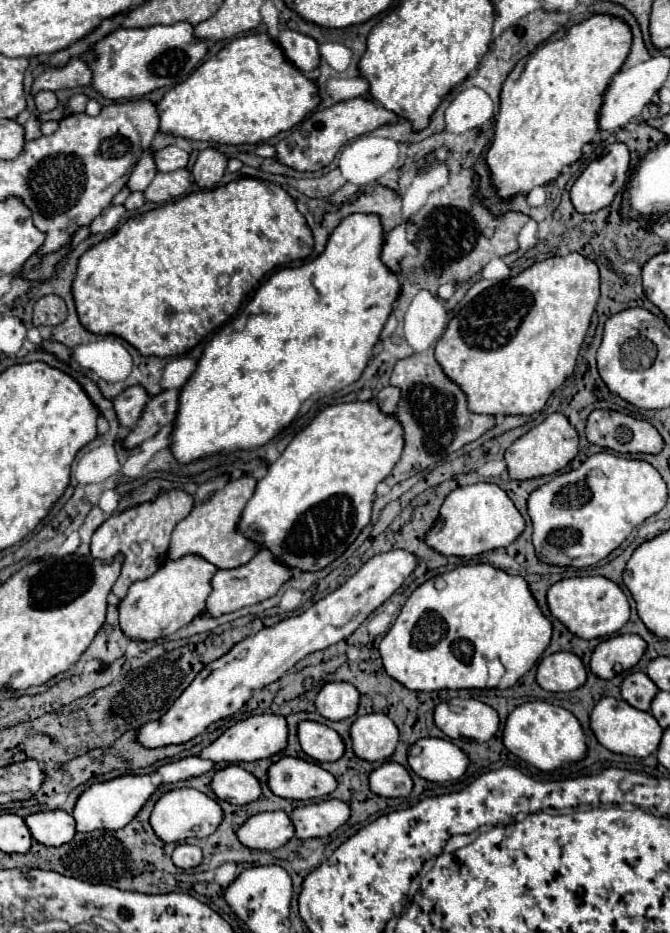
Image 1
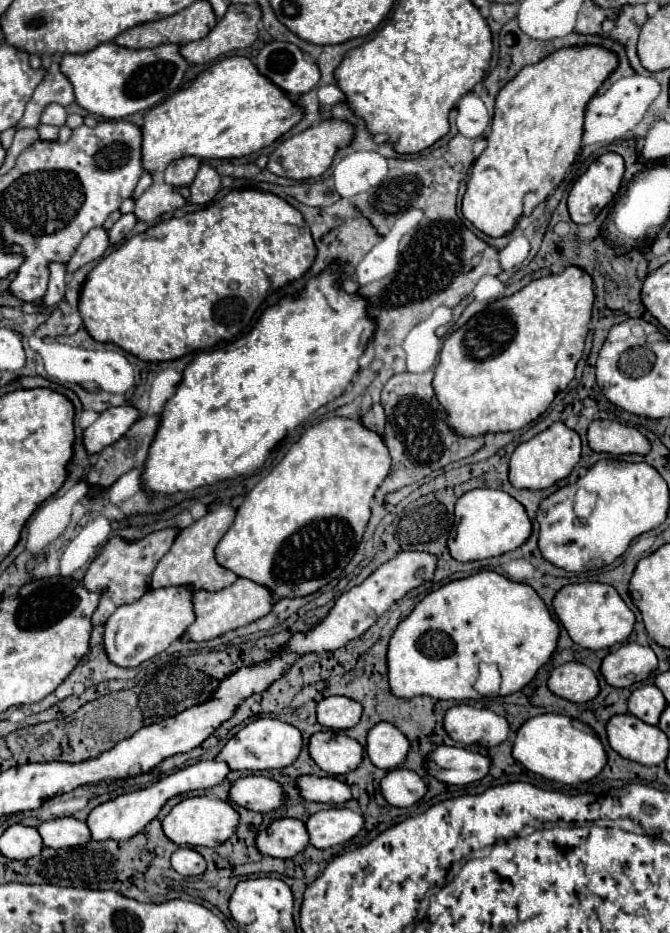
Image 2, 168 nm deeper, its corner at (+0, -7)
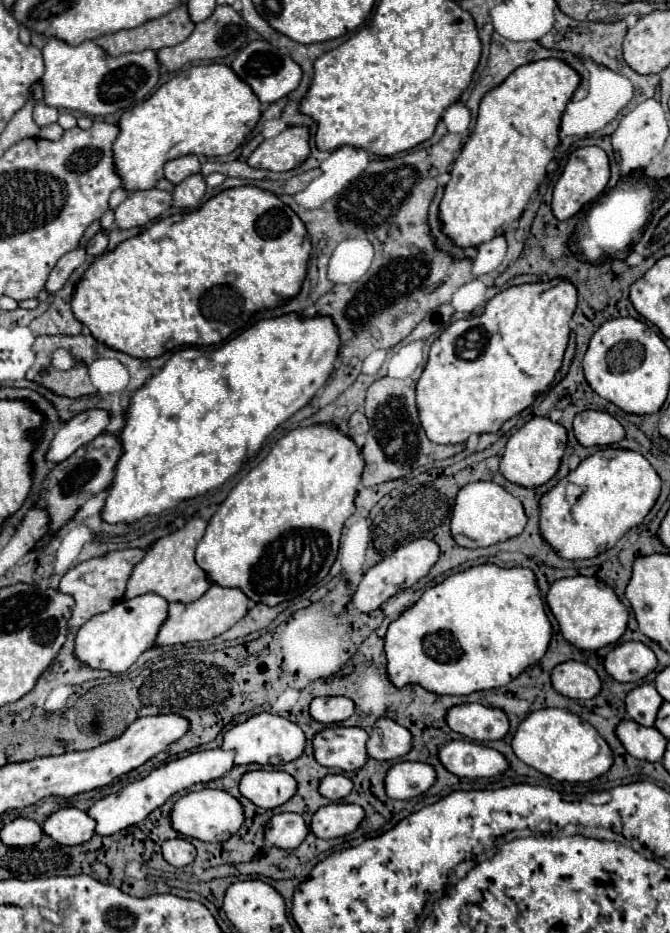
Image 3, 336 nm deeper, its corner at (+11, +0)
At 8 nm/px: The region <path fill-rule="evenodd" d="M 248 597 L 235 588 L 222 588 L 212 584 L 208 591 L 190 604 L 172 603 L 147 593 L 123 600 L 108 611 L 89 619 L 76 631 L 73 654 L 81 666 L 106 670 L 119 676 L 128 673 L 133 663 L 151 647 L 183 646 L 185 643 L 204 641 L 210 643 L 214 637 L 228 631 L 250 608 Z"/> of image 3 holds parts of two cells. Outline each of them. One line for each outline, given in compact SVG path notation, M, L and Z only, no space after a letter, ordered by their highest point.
M212 584L200 599L190 604L169 604L168 616L162 623L160 630L158 630L155 646L183 646L185 643L190 642L204 644L204 641L210 643L214 637L228 631L245 617L248 614L250 605L248 597L240 589L222 588L220 585Z
M147 593L123 600L108 611L89 619L76 631L73 654L81 666L106 670L119 676L147 649L155 647L158 630L168 616L169 604L155 593Z

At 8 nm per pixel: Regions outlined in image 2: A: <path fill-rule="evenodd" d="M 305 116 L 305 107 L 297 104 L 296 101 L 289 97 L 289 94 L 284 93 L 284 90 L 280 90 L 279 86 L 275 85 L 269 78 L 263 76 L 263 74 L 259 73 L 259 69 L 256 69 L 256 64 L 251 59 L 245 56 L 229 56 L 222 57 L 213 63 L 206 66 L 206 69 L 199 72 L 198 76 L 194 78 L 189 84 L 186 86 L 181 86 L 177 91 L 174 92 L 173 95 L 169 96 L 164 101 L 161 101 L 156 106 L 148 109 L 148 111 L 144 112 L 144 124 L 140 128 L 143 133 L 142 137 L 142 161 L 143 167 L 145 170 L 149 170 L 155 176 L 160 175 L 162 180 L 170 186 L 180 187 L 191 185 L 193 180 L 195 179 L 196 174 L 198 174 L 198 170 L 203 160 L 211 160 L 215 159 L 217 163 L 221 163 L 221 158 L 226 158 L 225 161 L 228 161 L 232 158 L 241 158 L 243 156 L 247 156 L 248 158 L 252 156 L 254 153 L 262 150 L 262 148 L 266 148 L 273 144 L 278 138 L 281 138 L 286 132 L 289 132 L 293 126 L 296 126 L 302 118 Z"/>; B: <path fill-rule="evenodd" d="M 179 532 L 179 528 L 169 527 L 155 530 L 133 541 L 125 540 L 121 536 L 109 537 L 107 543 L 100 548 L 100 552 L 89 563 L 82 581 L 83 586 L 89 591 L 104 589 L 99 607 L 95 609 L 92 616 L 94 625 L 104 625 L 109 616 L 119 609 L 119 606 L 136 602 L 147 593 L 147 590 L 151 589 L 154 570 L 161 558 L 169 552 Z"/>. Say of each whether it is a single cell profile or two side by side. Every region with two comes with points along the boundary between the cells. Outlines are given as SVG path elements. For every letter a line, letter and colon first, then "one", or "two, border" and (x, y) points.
A: two, border (202, 160), (194, 155), (178, 157), (160, 175)
B: one

